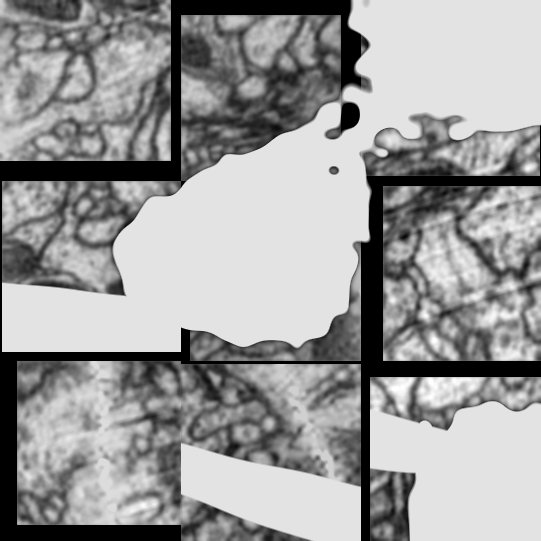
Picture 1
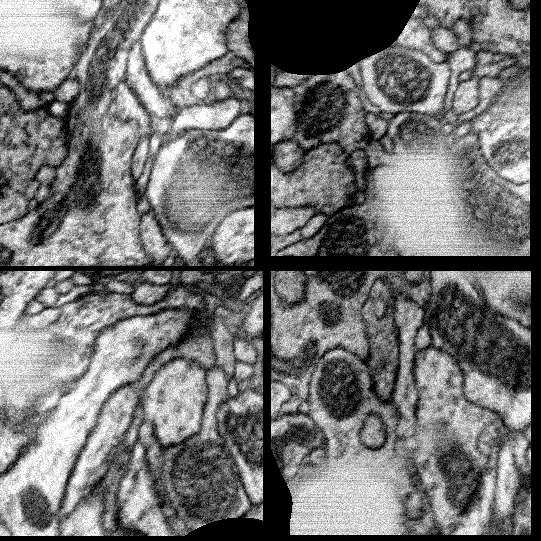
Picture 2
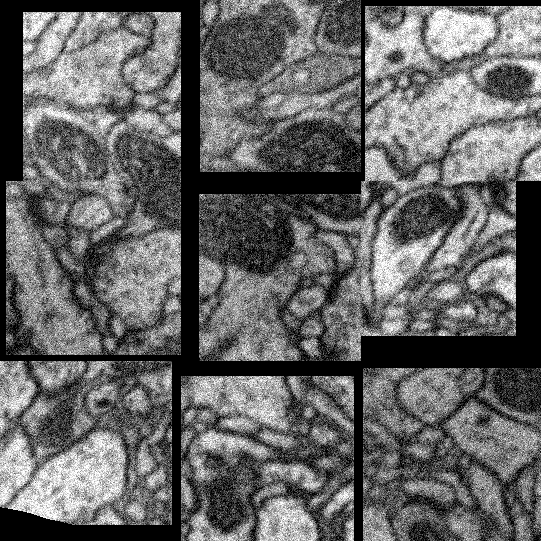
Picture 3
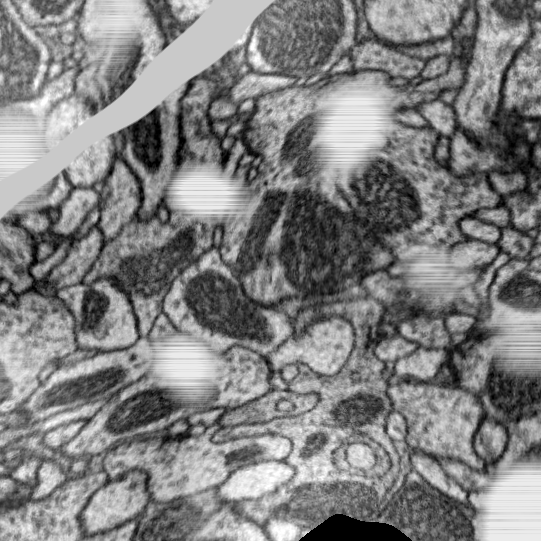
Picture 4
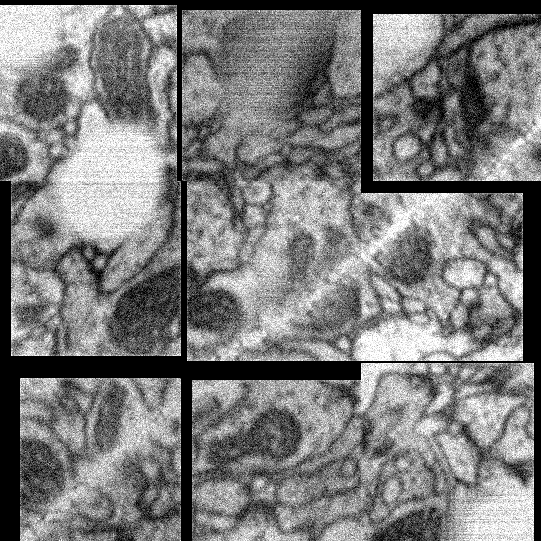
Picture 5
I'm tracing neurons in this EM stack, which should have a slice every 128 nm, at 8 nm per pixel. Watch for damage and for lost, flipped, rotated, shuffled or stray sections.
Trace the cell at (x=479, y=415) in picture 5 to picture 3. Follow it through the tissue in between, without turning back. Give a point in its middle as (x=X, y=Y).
(x=144, y=71)

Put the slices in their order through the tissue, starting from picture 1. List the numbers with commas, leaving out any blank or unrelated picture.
1, 3, 2, 4, 5

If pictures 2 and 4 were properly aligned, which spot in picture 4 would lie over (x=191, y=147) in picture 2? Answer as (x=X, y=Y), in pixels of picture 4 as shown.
(x=331, y=19)

